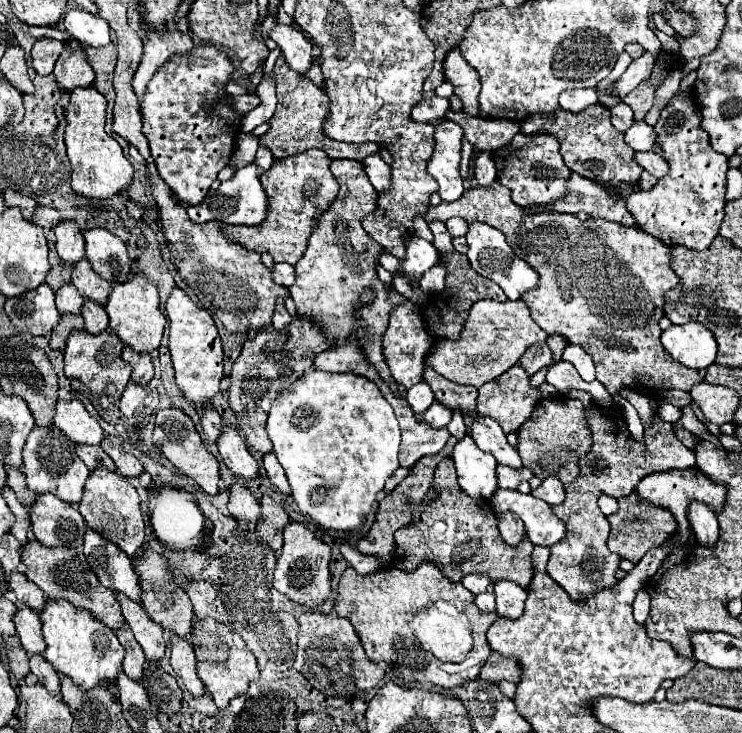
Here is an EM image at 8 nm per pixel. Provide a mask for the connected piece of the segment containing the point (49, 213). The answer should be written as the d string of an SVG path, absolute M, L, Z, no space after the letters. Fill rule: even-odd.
M39 206L39 210L33 214L33 222L39 224L45 234L47 234L47 240L49 242L55 242L53 238L53 228L57 222L61 222L61 214L55 210L55 208L47 208L47 206Z

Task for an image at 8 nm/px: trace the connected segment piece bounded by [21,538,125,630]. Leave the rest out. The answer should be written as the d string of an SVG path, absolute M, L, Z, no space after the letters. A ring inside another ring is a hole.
M29 538L29 544L21 548L21 560L25 564L25 576L33 584L37 584L49 600L67 600L77 610L89 610L97 620L101 620L111 630L117 630L125 624L115 594L99 584L95 572L89 568L87 558L81 550L45 548L35 538Z

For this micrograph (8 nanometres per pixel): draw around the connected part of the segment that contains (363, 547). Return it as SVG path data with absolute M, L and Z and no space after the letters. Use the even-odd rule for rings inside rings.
M451 438L451 440L447 442L447 446L445 446L439 454L421 458L421 460L411 468L409 476L407 476L393 492L389 492L389 494L379 502L379 512L377 512L377 516L375 516L375 524L371 526L369 534L367 534L363 540L359 540L359 544L357 544L357 550L359 550L359 552L363 552L363 554L367 554L367 556L377 556L383 566L387 566L387 564L391 562L391 556L393 556L393 552L395 552L395 538L393 538L393 534L397 532L397 528L409 526L409 524L413 522L413 510L417 510L417 508L421 506L425 494L427 494L429 488L431 488L433 472L435 472L437 464L439 464L443 458L451 456L453 444L455 444L455 438Z

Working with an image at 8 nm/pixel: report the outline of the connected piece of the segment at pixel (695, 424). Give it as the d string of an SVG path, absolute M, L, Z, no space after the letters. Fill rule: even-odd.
M690 405L685 406L682 409L683 415L676 423L675 426L681 426L689 432L698 436L701 440L707 440L714 443L718 447L722 447L718 438L712 435L708 429L706 431L705 425L698 420Z

